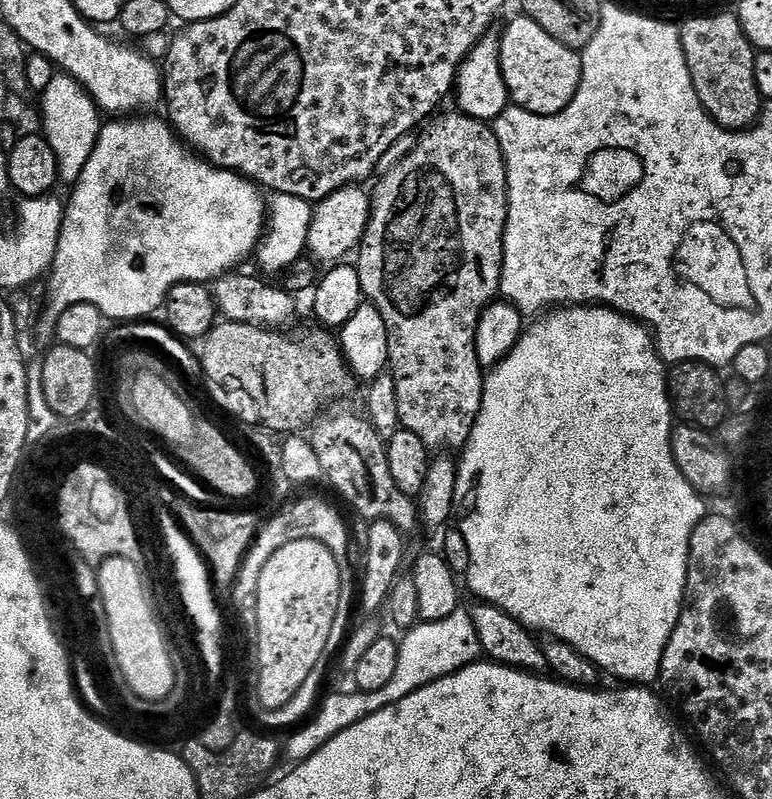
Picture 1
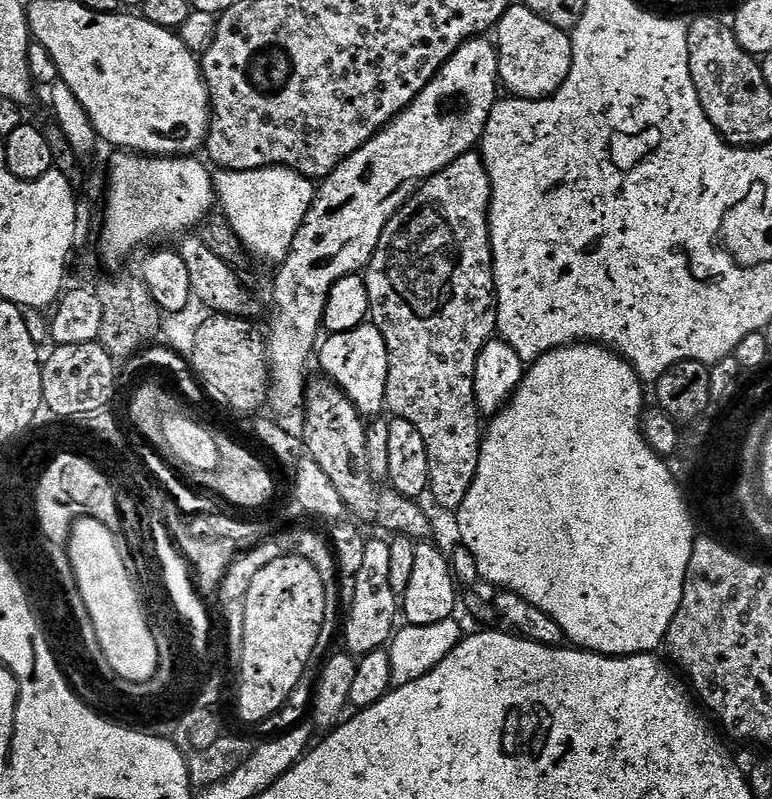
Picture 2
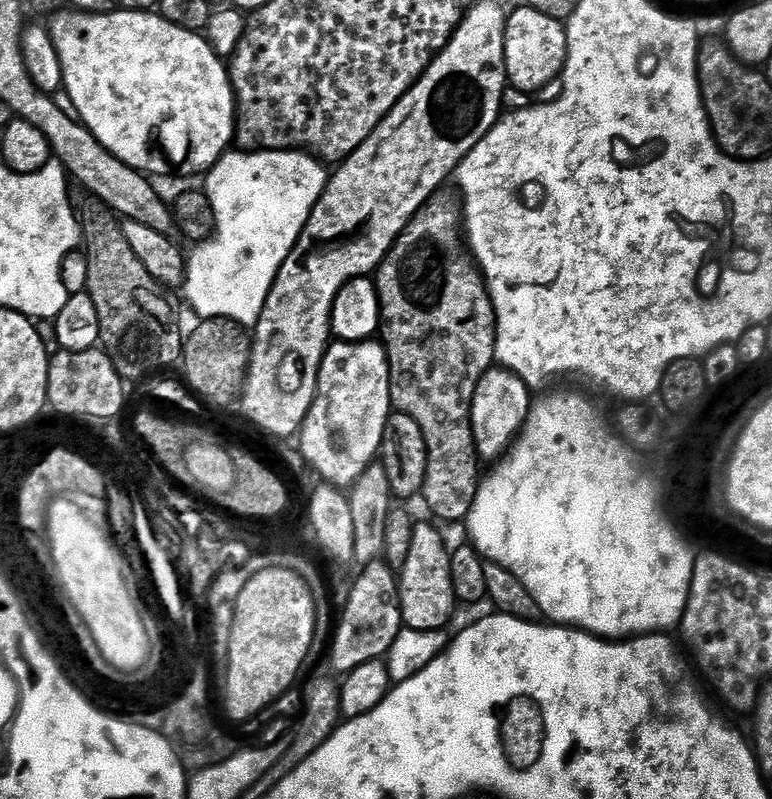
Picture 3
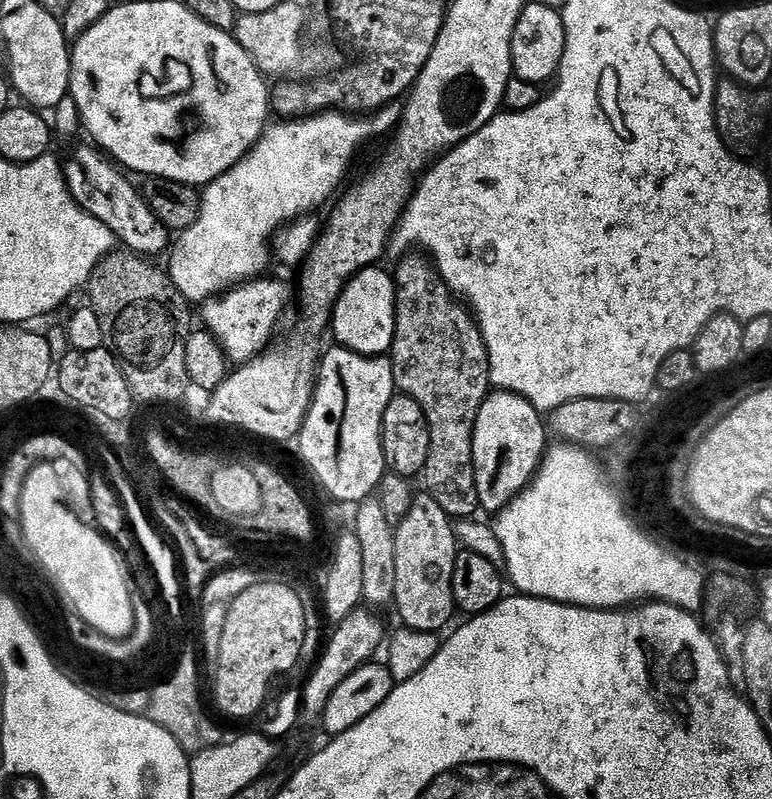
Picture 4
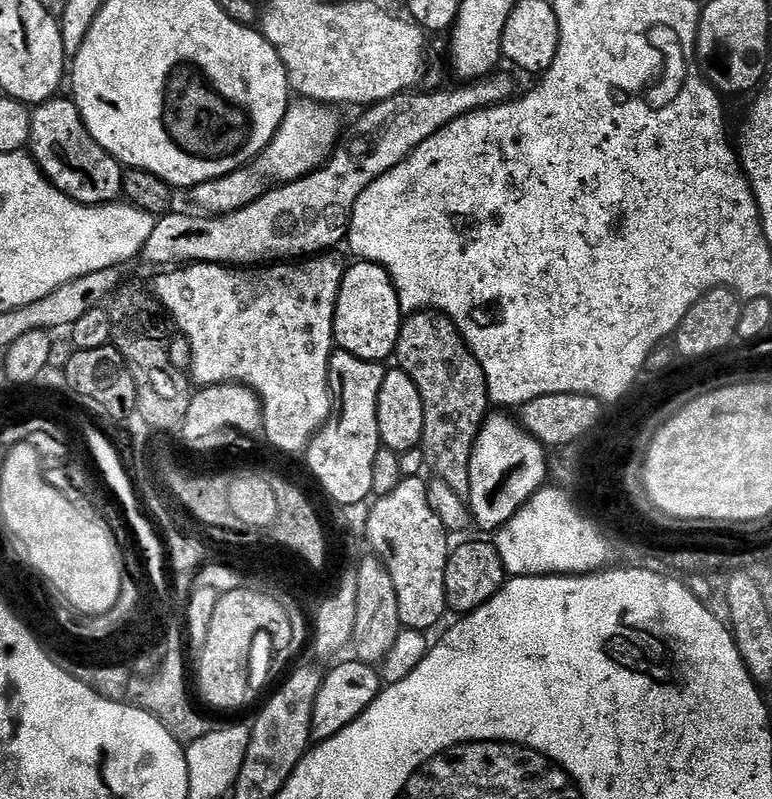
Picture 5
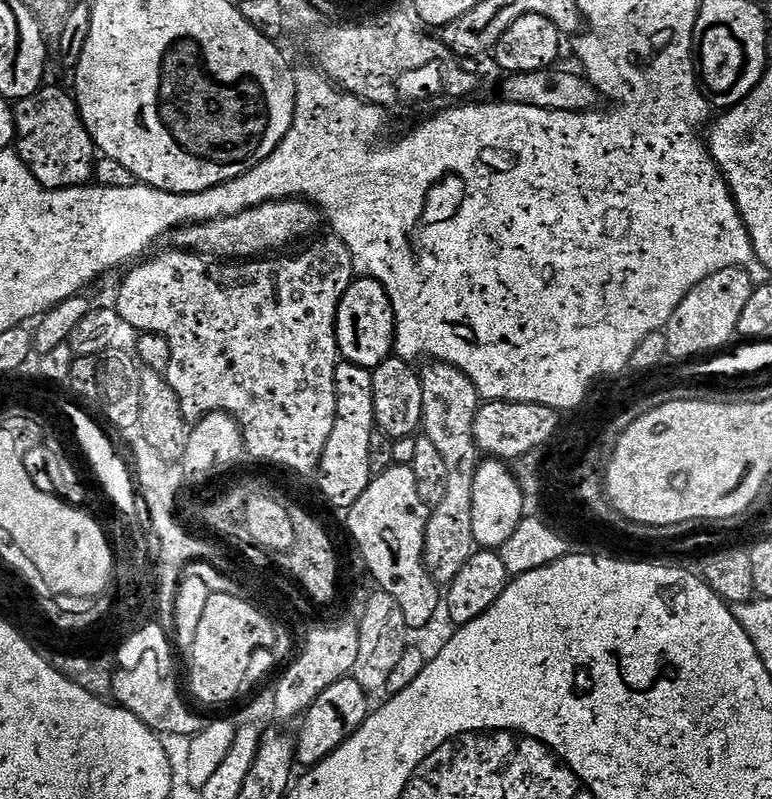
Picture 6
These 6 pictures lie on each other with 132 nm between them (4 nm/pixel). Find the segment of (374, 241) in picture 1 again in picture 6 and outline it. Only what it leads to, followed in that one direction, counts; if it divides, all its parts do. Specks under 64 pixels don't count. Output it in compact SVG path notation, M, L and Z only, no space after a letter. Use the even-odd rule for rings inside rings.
M432 362L429 368L419 373L422 386L422 432L434 442L435 449L442 454L449 470L448 489L445 500L440 505L433 507L428 522L428 533L424 539L424 565L437 585L447 586L454 578L458 578L458 570L466 566L471 558L477 542L472 537L472 483L476 469L482 463L482 453L477 448L474 434L474 422L476 412L479 411L482 401L476 393L474 382L462 370L458 370L453 364L441 364Z

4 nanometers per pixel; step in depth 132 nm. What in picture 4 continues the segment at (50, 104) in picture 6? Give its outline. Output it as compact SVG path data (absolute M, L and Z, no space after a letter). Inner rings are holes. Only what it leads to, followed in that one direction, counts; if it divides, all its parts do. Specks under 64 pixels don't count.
M76 148L69 154L68 161L63 161L64 181L68 183L72 199L83 212L89 212L107 226L127 251L145 258L163 257L170 248L169 225L158 222L154 210L146 206L144 197L140 195L139 187L135 183L132 185L127 180L129 177L103 151L92 148Z

